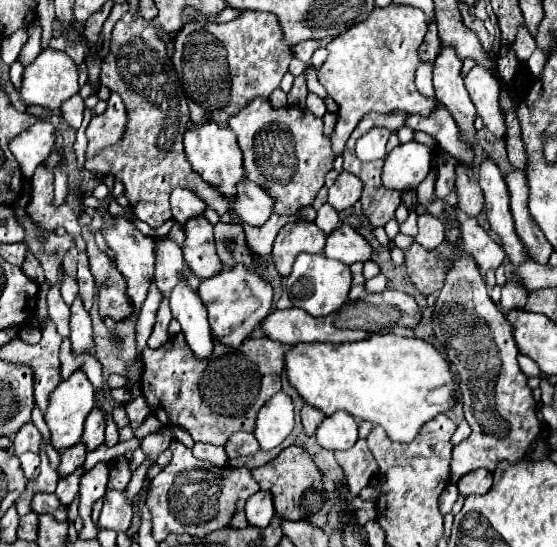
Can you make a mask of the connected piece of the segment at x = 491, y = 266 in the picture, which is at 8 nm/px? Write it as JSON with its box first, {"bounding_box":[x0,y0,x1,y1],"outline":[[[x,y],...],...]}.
{"bounding_box":[457,208,505,272],"outline":[[[457,208],[457,220],[461,224],[461,246],[477,260],[481,272],[497,270],[505,260],[505,250],[489,238],[489,234],[477,224],[477,218],[467,216]]]}

